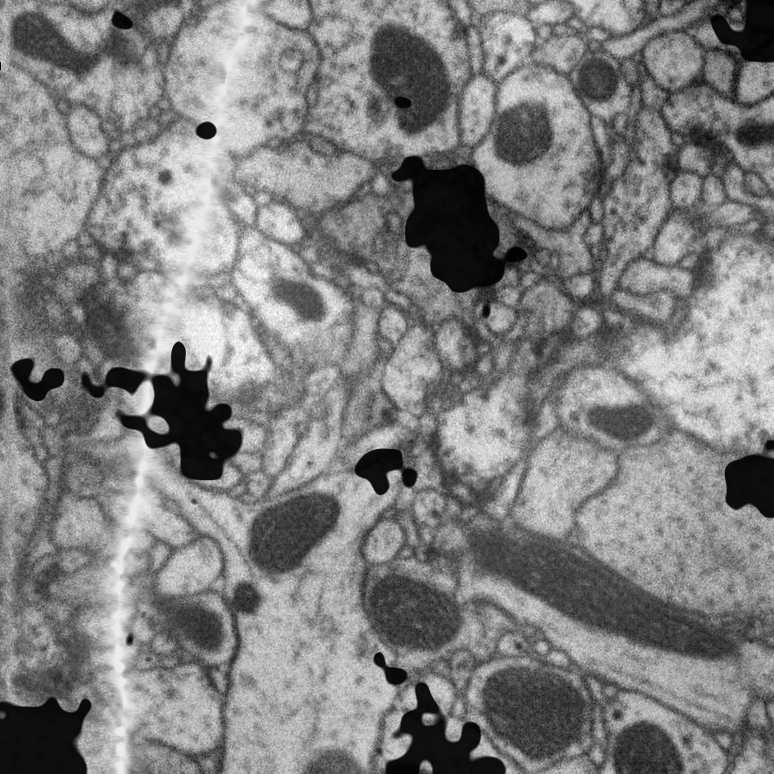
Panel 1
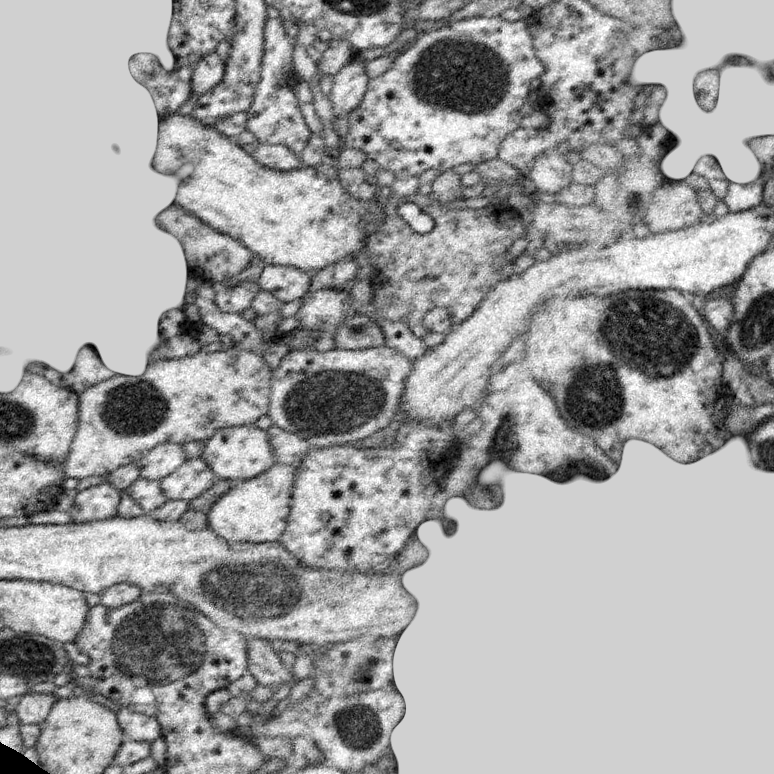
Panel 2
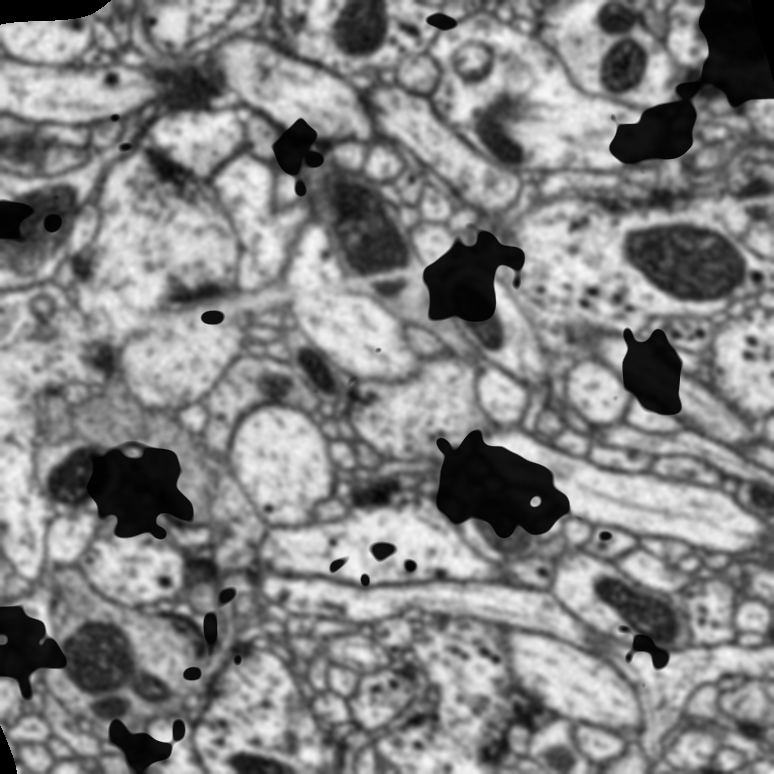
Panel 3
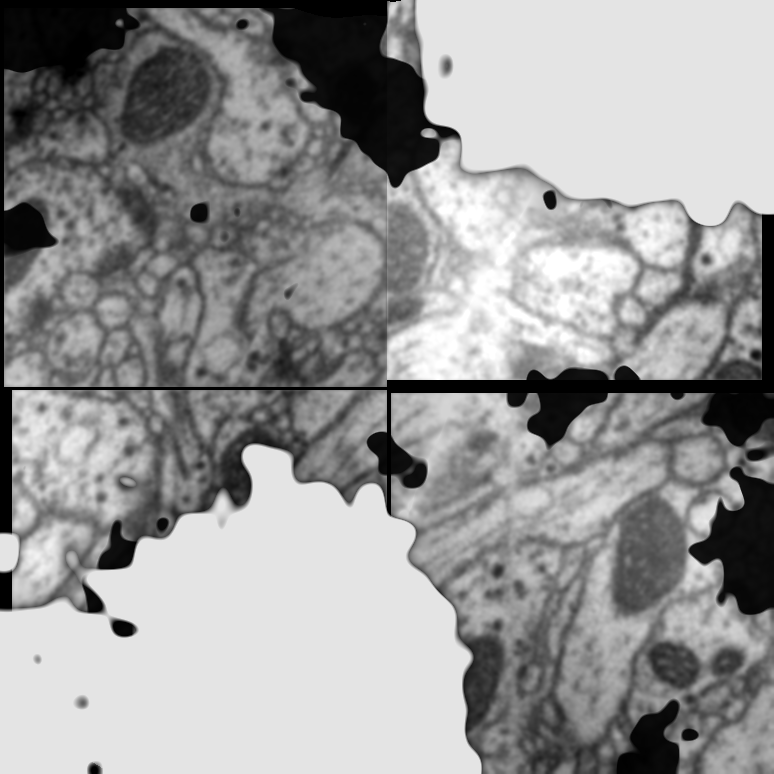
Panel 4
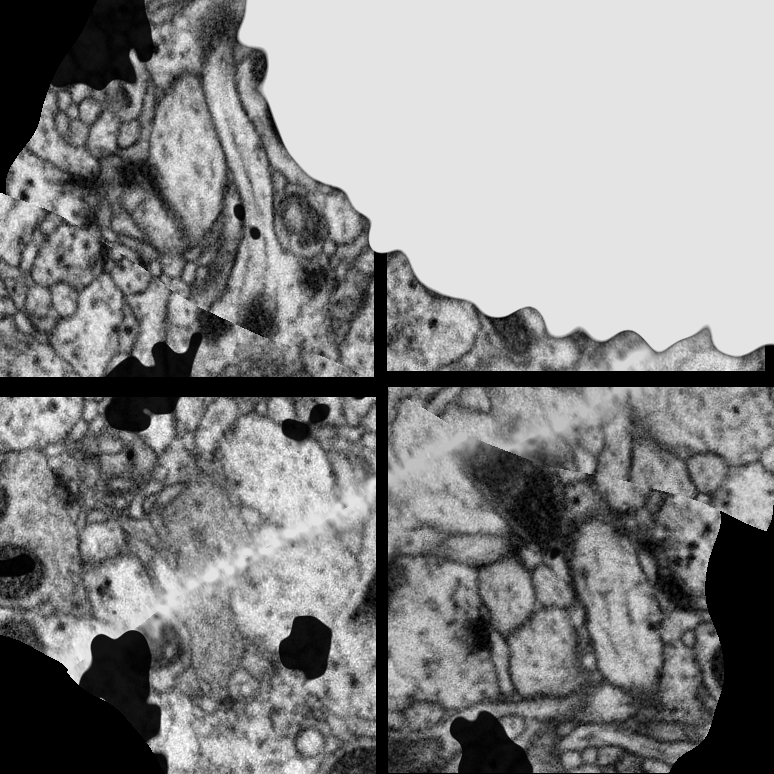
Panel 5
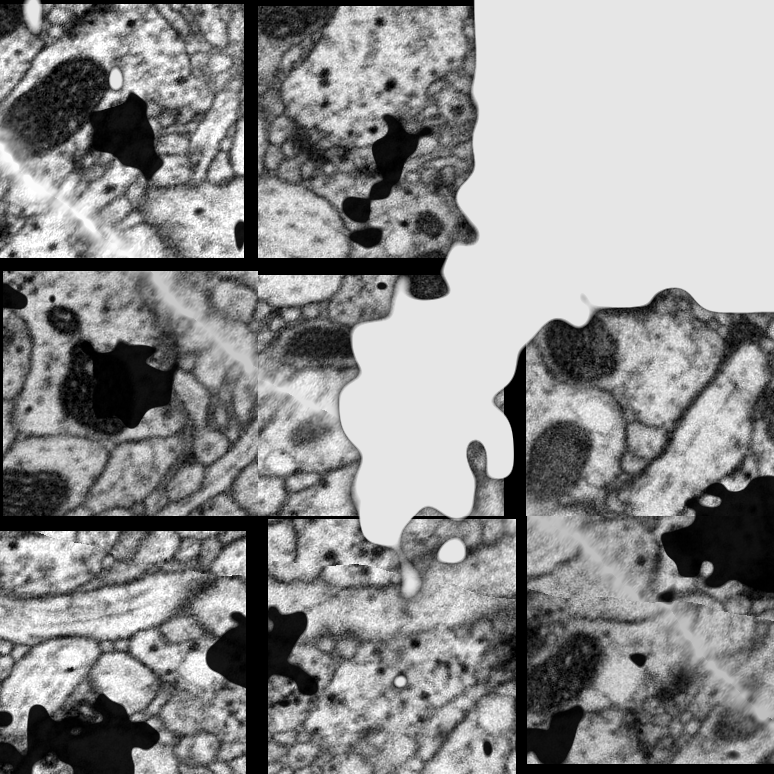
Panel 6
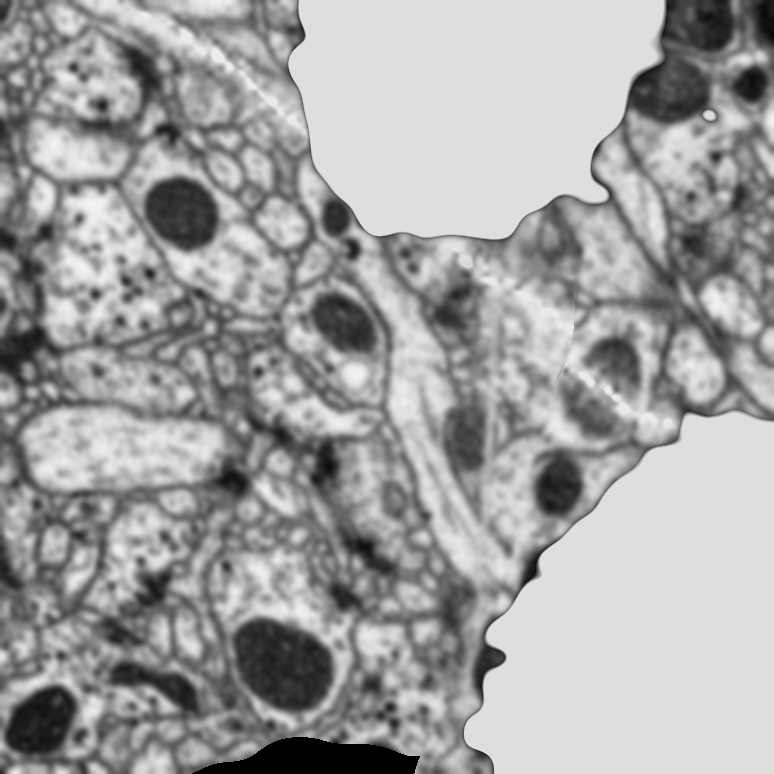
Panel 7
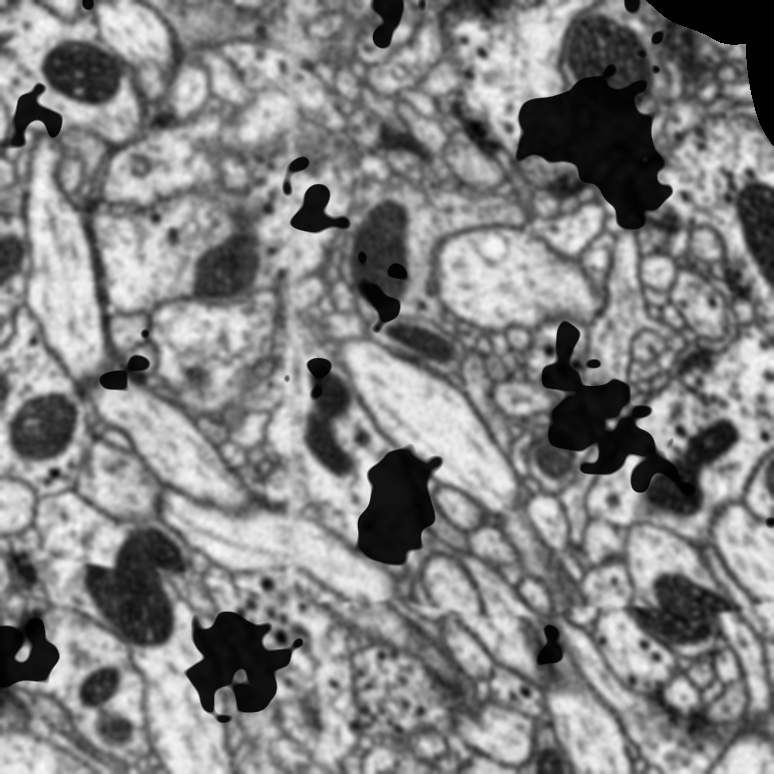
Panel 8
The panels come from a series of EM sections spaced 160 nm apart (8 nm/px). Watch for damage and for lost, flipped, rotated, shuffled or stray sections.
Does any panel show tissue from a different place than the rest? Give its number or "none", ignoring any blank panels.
1

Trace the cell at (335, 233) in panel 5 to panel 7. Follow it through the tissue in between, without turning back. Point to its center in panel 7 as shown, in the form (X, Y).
(225, 168)

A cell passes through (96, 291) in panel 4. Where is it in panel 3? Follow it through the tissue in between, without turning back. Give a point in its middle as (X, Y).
(329, 706)

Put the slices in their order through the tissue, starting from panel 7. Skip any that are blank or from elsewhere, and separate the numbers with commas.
7, 2, 6, 8, 4, 3, 5

